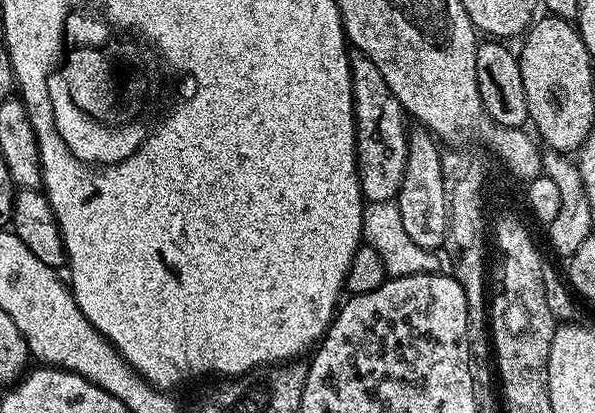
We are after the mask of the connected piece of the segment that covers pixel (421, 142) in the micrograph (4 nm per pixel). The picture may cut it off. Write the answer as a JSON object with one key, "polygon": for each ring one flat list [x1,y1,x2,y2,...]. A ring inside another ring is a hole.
{"polygon":[[413,126,408,132,406,167,402,173,402,185,394,200,401,213,402,226,407,236,422,249,435,252,445,246,448,237,448,202,442,173,441,144,426,127]]}

